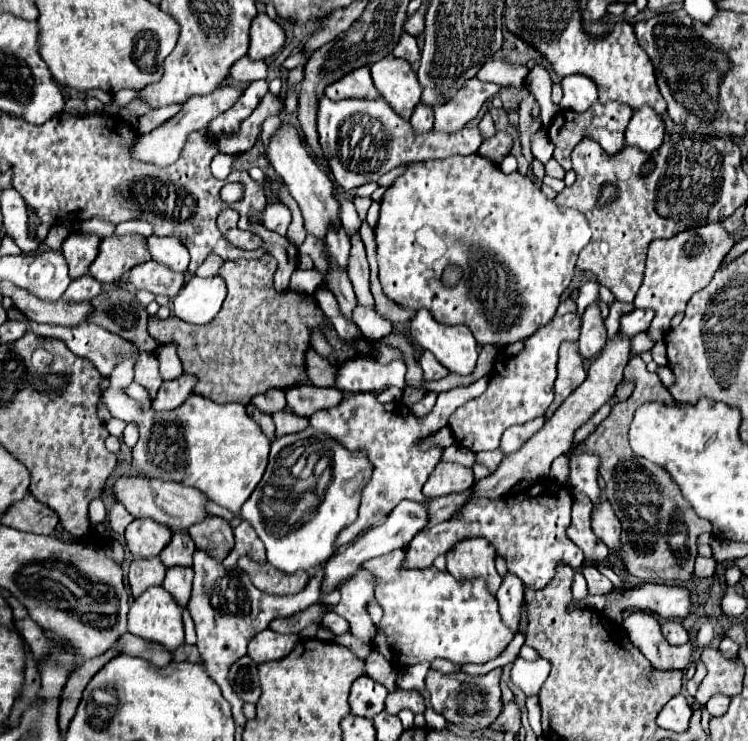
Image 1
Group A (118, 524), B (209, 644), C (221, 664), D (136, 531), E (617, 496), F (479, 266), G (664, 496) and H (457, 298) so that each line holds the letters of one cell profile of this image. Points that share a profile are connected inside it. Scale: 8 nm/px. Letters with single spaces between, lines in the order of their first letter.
A
B C
D
E G
F H

